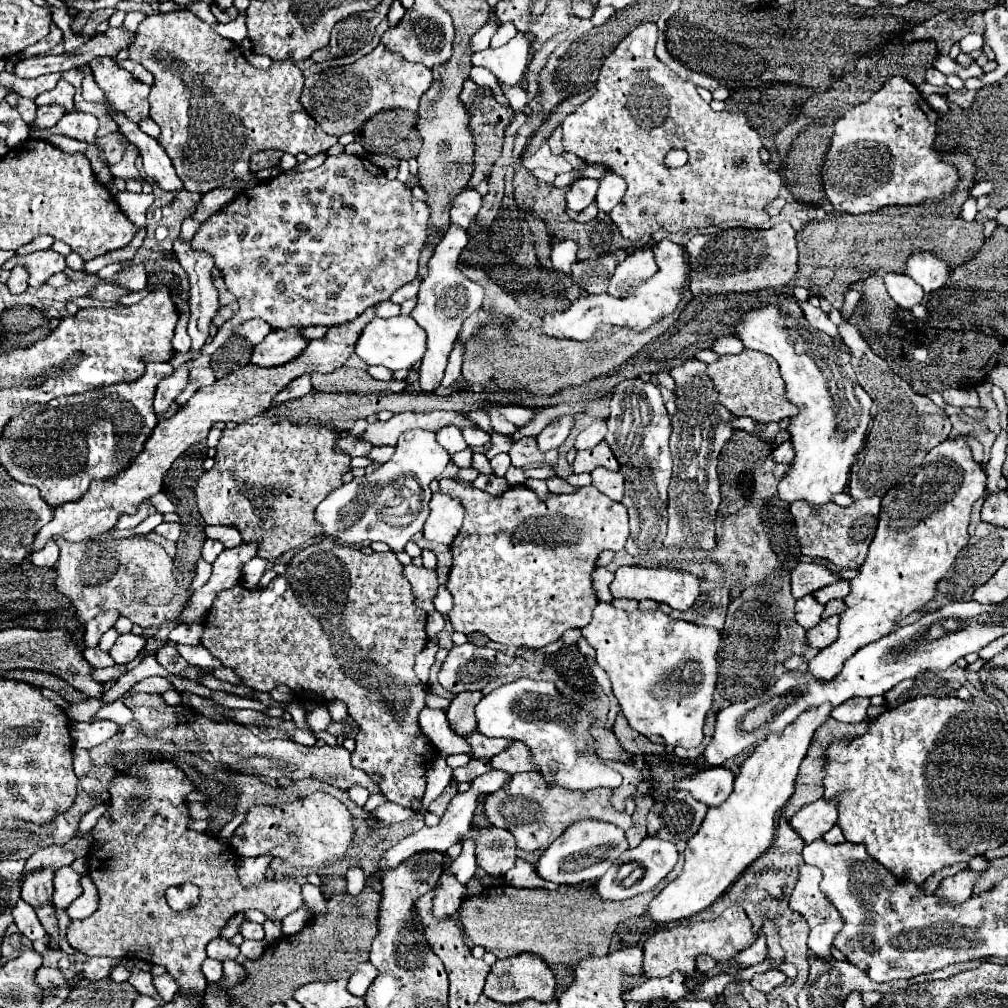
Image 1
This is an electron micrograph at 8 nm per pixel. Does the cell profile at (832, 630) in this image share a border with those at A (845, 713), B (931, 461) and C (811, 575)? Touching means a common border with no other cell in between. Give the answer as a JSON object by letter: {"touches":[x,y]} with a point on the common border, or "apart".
{"A":"apart","B":{"touches":[837,636]},"C":"apart"}

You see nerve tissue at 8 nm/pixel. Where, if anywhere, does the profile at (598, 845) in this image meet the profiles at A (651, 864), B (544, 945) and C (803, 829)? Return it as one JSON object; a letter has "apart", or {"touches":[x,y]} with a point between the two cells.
{"A":{"touches":[612,864]},"B":{"touches":[570,884]},"C":"apart"}

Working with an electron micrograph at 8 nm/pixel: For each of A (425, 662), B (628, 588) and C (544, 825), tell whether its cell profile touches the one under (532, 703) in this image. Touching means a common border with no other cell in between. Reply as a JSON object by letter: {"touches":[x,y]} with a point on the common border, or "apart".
{"A":"apart","B":"apart","C":{"touches":[570,789]}}

